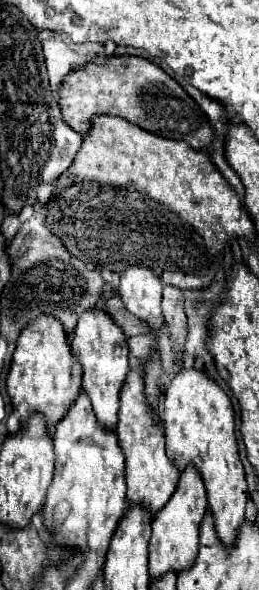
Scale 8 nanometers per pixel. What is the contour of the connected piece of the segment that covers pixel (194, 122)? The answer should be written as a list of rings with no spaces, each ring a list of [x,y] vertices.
[[[135,55],[95,57],[83,67],[69,71],[59,85],[59,105],[63,121],[85,135],[95,115],[113,115],[127,119],[159,137],[185,141],[193,149],[205,149],[211,143],[213,129],[199,105],[155,63]]]

